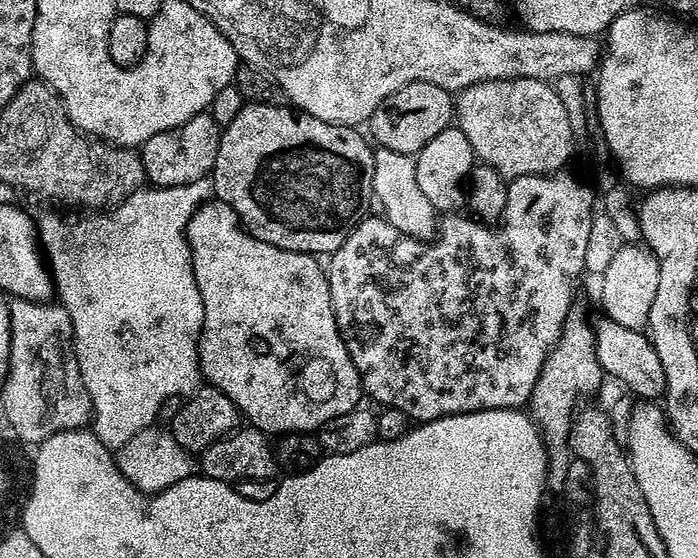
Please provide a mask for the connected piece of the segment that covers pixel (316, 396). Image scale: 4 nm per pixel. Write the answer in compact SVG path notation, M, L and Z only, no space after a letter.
M209 198L196 209L188 223L188 248L192 251L192 269L198 282L198 290L202 294L202 306L204 307L204 328L200 331L200 375L211 387L222 390L230 402L240 411L241 417L251 427L257 428L265 434L287 434L290 432L315 433L317 429L348 411L354 411L361 403L362 389L360 387L360 375L346 350L346 346L340 337L340 331L334 318L334 310L330 302L330 286L328 285L328 273L322 267L315 255L310 252L295 252L294 250L282 250L278 246L270 246L270 242L262 242L254 238L245 230L240 219L234 214L234 210L226 202L215 198Z

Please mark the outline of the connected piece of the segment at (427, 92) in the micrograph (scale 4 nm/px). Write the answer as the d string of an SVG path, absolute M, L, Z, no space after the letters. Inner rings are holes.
M410 82L410 86L394 90L394 94L380 103L378 110L374 110L372 117L367 120L366 128L372 131L371 139L379 147L415 157L422 146L426 146L430 138L434 138L434 134L442 134L442 130L446 130L453 120L453 93L442 90L442 86L434 86L434 82Z

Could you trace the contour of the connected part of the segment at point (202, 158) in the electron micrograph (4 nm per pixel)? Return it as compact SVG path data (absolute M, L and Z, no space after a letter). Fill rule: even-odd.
M201 114L174 130L154 134L154 138L150 138L139 149L147 183L158 188L173 188L209 175L218 158L221 131L221 125L214 122L211 114Z

